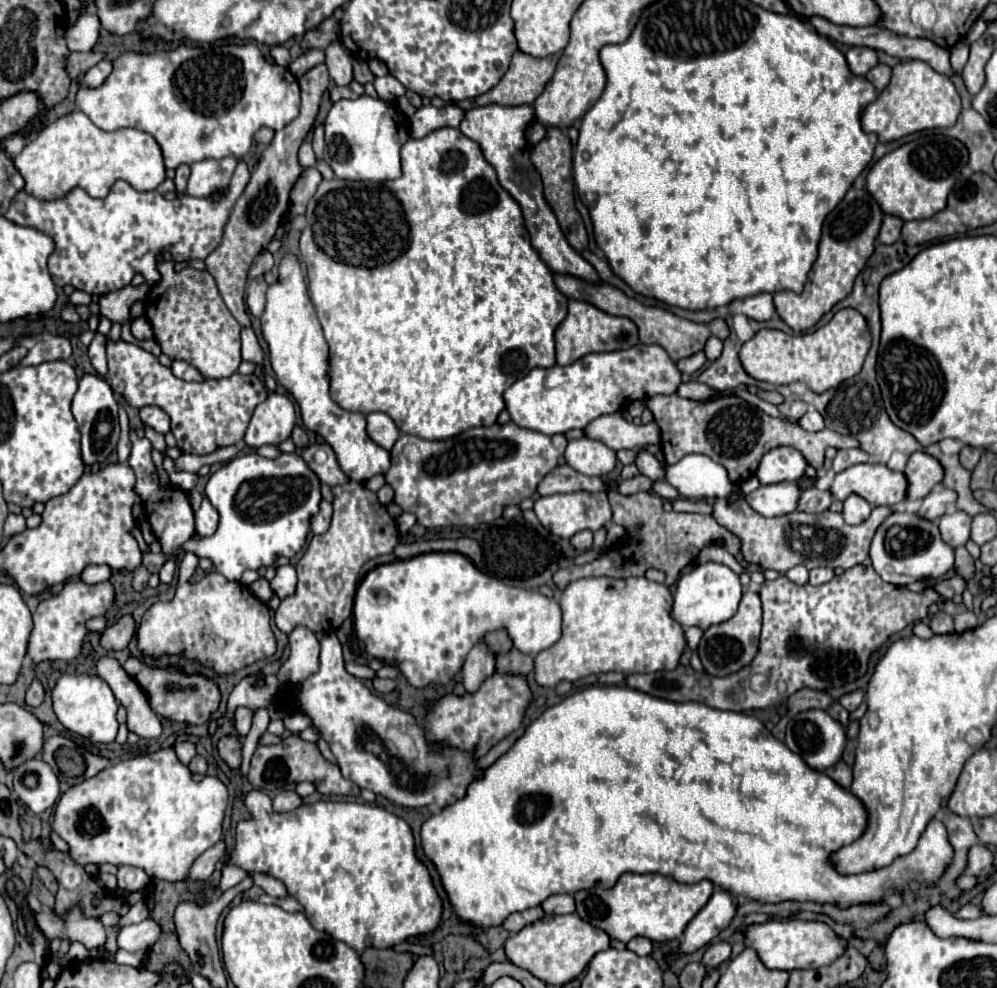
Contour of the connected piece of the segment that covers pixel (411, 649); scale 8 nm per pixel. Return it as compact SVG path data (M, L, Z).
M425 553L405 561L383 563L371 569L361 581L353 607L355 635L365 643L369 655L377 659L395 659L401 673L415 687L429 683L447 683L461 671L469 649L483 639L487 631L505 627L513 645L527 655L537 655L549 649L561 637L561 609L555 599L525 589L507 587L501 581L481 573L461 553Z

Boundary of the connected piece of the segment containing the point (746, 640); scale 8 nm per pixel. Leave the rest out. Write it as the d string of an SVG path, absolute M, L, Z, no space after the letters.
M747 591L743 593L735 617L731 617L725 623L711 625L703 633L697 653L705 671L711 673L713 677L727 677L745 669L755 659L755 653L759 651L759 633L761 633L761 599L755 591Z

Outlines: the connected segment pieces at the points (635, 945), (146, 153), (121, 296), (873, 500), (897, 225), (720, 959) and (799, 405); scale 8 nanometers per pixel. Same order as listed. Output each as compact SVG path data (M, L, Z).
M633 937L627 943L627 949L635 951L637 955L649 955L651 953L651 941L647 937Z
M73 111L45 125L37 139L13 157L25 179L25 193L41 201L65 197L71 189L85 189L91 197L107 197L117 179L125 179L137 191L151 191L165 181L165 165L157 141L139 129L99 129L85 113Z
M141 285L141 287L123 287L119 291L111 291L107 295L103 295L99 299L99 307L101 307L101 315L107 317L111 323L119 323L121 325L121 339L127 341L127 343L133 343L133 345L139 345L155 355L161 355L161 349L159 345L155 343L155 339L151 341L137 341L133 335L131 335L131 305L139 299L145 299L149 291L149 285Z
M853 465L835 475L831 493L839 501L845 501L855 493L867 499L873 507L891 507L907 499L907 477L905 473L891 471L887 465Z
M885 215L881 231L879 231L879 241L881 243L895 243L901 237L901 227L903 227L903 219L895 217L895 215Z
M721 941L721 943L711 945L711 947L705 951L703 963L705 963L707 967L721 967L725 961L729 961L729 957L731 957L731 945L725 943L725 941Z
M789 399L779 405L779 411L787 419L799 419L799 417L803 417L803 413L807 413L807 403L801 399Z

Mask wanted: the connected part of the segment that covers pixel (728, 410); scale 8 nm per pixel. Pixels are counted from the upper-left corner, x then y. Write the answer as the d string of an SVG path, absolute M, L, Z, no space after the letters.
M673 393L673 395L649 397L647 407L655 415L655 423L661 429L661 451L667 465L675 465L681 457L689 453L705 453L713 461L727 467L733 483L747 481L757 471L761 457L773 447L781 447L781 445L795 447L797 451L803 453L807 463L815 467L823 463L827 447L835 447L835 449L861 447L859 441L855 441L855 437L847 437L831 429L807 433L799 425L791 425L783 419L769 417L759 407L739 397L719 397L715 401L697 403Z

